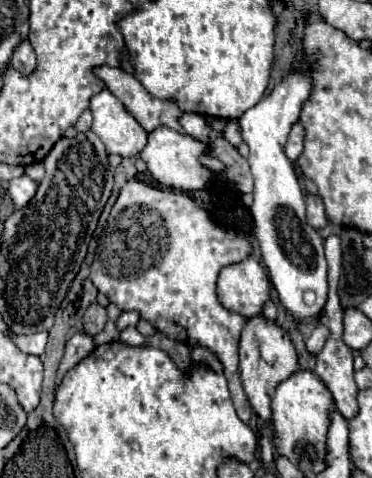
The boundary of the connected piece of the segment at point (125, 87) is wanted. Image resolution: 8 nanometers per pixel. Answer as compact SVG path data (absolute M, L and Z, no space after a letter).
M98 66L94 74L106 84L106 88L130 110L130 114L138 120L138 124L150 132L158 126L168 126L178 132L184 132L178 124L178 116L182 114L178 106L170 100L160 100L152 96L138 78L124 72L122 68Z

